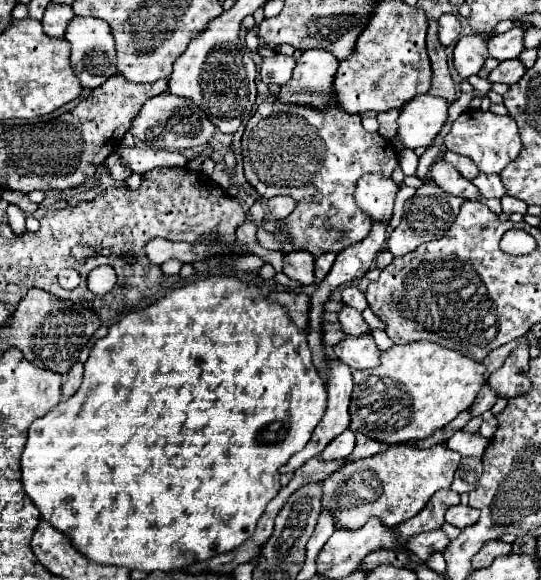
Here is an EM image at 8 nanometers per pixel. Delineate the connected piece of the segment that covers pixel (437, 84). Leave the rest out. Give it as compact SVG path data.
M431 19L429 21L429 31L427 31L427 51L429 51L429 59L431 59L431 67L433 67L433 79L431 79L431 95L443 97L449 103L457 99L455 93L455 83L451 79L449 73L449 65L447 65L447 55L445 55L445 47L439 43L437 37L437 21Z

